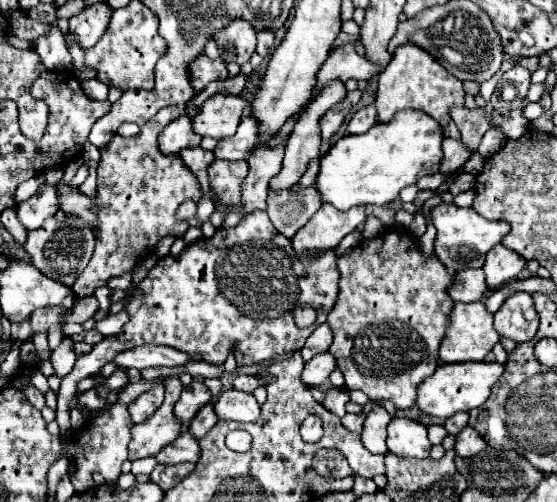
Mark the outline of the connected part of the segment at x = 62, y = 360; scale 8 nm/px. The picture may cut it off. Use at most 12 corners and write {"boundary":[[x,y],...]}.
{"boundary":[[64,337],[50,357],[56,375],[50,389],[58,395],[60,379],[66,377],[74,363],[74,341]]}

